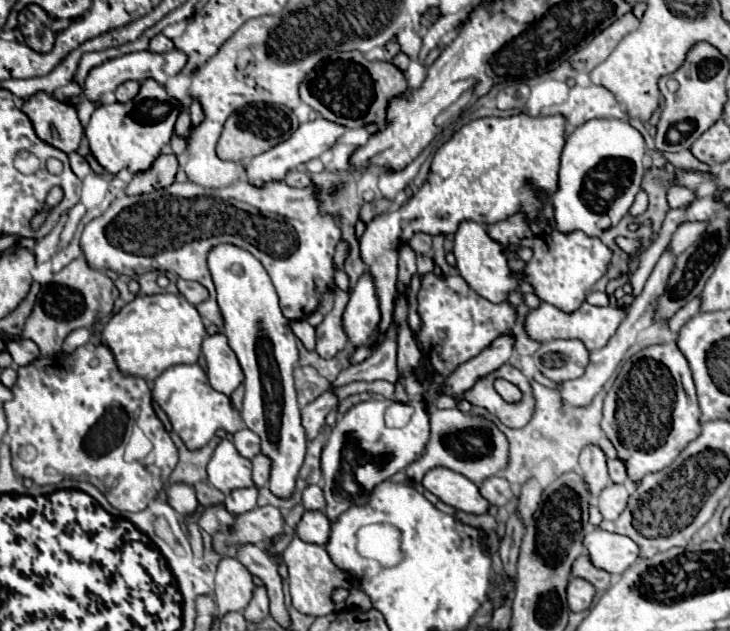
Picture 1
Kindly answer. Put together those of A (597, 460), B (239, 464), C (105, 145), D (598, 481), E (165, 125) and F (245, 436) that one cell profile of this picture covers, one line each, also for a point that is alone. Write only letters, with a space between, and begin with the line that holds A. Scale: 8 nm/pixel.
A D
B
C E
F

